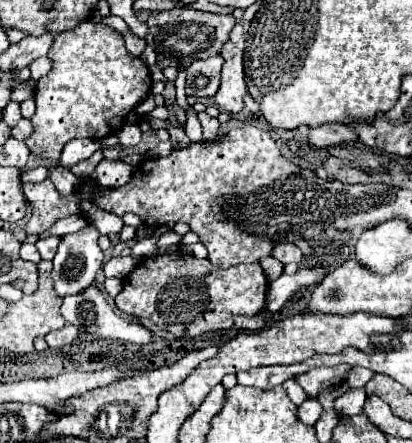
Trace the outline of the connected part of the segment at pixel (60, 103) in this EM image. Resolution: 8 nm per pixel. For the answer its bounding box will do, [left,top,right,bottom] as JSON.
[26,21,150,159]

